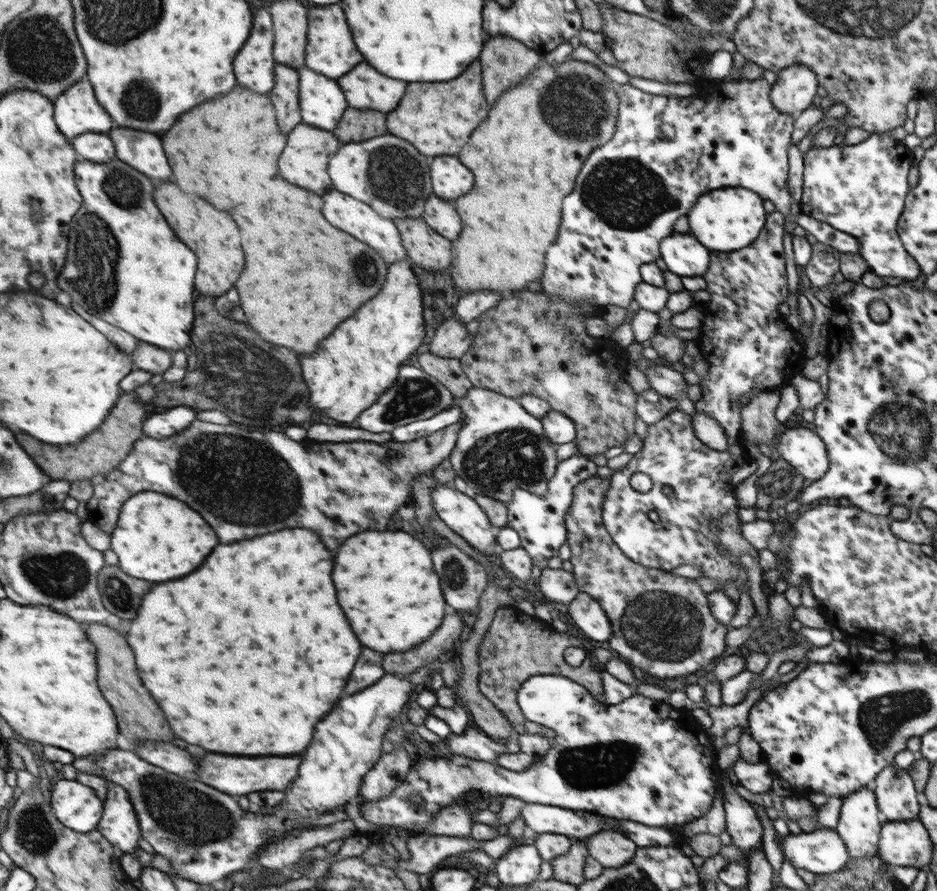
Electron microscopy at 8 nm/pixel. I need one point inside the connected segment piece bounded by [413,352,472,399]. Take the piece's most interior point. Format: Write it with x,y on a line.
447,371

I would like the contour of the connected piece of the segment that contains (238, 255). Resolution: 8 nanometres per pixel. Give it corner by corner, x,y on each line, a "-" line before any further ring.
161,184
155,192
155,200
159,200
159,208
163,208
167,220
175,224
175,232
179,232
179,238
187,240
187,244
191,244
191,248
199,252
197,288
203,294
213,296
231,290
245,268
245,252
241,246
241,230
237,222
227,212
219,212
205,198
183,192
177,184

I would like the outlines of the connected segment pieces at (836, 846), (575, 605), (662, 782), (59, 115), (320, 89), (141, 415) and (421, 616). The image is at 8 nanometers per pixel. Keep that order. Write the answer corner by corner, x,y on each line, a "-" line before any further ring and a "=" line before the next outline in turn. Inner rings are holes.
821,828
799,834
789,832
782,838
781,850
793,868
813,875
838,872
850,861
846,845
834,829
=
578,592
568,604
567,614
578,630
595,642
605,642
611,634
608,616
600,607
600,603
588,594
=
539,675
532,676
530,679
527,679
521,687
518,688
517,694
517,703
518,707
521,709
522,713
527,720
541,724
553,730
556,734
553,738
550,739
549,750
542,756
537,757
536,760
531,764
531,766
526,768
526,771
522,772
513,772
507,770
506,768
500,767
495,762
488,763
487,761
475,760
463,755
451,755
450,757
425,757
421,755
420,757
415,757
411,765
410,771
404,776
403,782
399,783
393,790
389,793
389,796
383,797
379,800
359,800
356,802
358,805
358,811
363,819
365,819
369,824
377,828
377,832
373,832
370,836
367,832
362,833
359,830
352,830
352,835
365,835
365,837
371,837
376,839
374,835
381,835
383,828
398,828
401,831
405,830
406,826
410,824
416,824
416,826
426,826
434,814
446,808
447,806
453,807
455,804
458,804
462,799
477,790
479,793
484,795
490,795
493,799
500,799
506,796
512,796
522,800
525,803
533,804
546,804
549,806
566,808
567,810
574,811
587,811
589,813
594,813
600,816
611,816
613,819
617,820
633,820
639,824
644,824
645,826
656,826
656,827
673,827
675,825
685,824
686,822
693,822
697,820
700,816
703,816
711,802
713,802
713,797
715,794
715,788
717,788
717,776
720,775
719,768
713,766
713,746
709,744
709,740
705,738
705,730
693,722
693,718
689,720
685,714
682,713
682,710
675,709
661,702
659,700
653,700
651,698
643,697
642,695
632,694
629,698
622,700
619,704
607,705
597,702
590,694
587,692
587,689
568,678
565,678
561,675
-
411,794
417,794
423,802
419,806
413,805
409,801
409,796
=
83,78
54,102
54,117
70,140
86,132
109,132
115,126
111,114
99,104
93,86
89,78
=
301,68
301,106
303,123
334,131
345,115
347,102
337,80
321,76
310,68
=
135,391
131,394
123,394
119,404
115,406
115,412
111,412
111,416
107,418
107,424
103,424
103,428
99,432
93,432
87,440
81,442
83,448
75,446
75,444
69,444
69,446
45,444
45,442
29,436
27,432
17,434
19,444
23,444
23,448
27,448
27,452
31,452
31,456
35,456
35,460
39,460
38,465
47,472
52,480
68,480
70,483
74,483
76,480
92,479
95,475
117,468
129,456
135,443
147,436
144,430
144,424
148,418
145,416
146,406
148,405
139,400
=
359,532
343,544
339,556
339,564
335,564
335,584
339,584
339,602
347,612
351,624
355,624
355,632
359,632
359,640
363,646
375,648
375,652
405,652
409,646
423,642
427,636
435,632
443,618
443,596
439,588
439,578
433,572
433,564
429,560
429,550
405,532

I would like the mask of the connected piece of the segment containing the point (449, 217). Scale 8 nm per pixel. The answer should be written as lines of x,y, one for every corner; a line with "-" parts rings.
433,194
426,198
420,218
430,225
436,233
443,235
450,241
457,238
457,234
461,230
461,222
459,222
459,216
453,206

